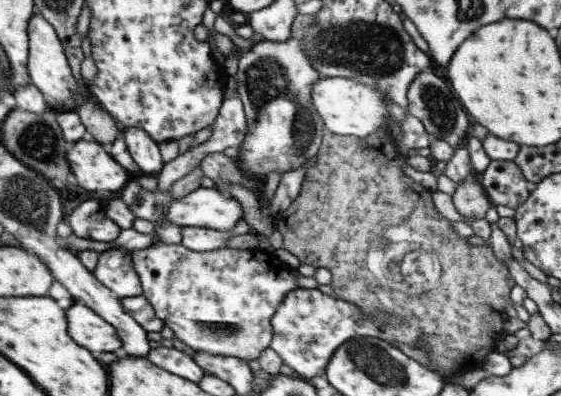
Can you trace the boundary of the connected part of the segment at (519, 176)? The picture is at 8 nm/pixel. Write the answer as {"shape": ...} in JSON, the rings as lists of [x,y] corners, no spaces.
{"shape":[[[490,160],[479,179],[492,205],[515,209],[530,192],[530,184],[513,161]]]}

